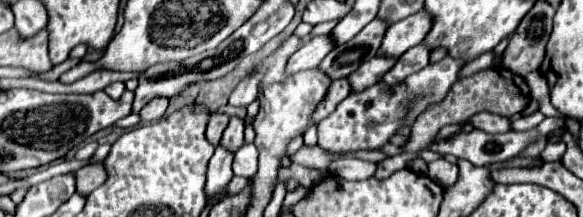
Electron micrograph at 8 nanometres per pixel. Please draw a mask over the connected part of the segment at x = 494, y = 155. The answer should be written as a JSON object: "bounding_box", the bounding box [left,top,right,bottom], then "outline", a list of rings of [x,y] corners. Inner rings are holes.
{"bounding_box":[431,117,565,165],"outline":[[[545,117],[543,123],[539,123],[537,127],[529,129],[529,131],[509,131],[509,133],[501,133],[501,135],[491,135],[487,131],[481,131],[481,129],[473,129],[469,133],[457,133],[449,139],[437,139],[433,145],[431,145],[431,151],[437,151],[437,153],[443,153],[443,155],[455,155],[457,159],[467,159],[469,163],[473,165],[491,165],[491,163],[497,163],[497,161],[507,161],[507,159],[513,159],[517,157],[527,145],[531,145],[533,141],[537,141],[541,135],[549,135],[557,129],[561,129],[565,123],[563,119],[559,117]]]}

